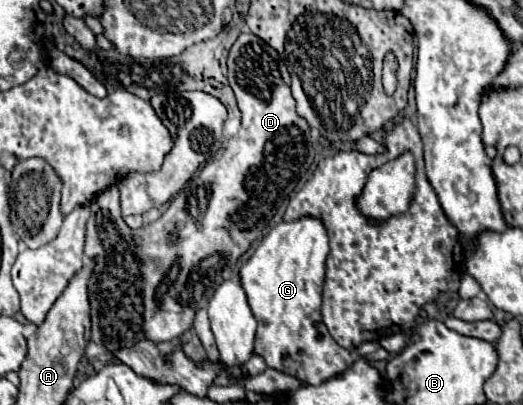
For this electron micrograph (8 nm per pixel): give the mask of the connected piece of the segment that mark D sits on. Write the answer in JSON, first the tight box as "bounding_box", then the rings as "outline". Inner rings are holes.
{"bounding_box":[85,31,313,351],"outline":[[[243,31],[229,51],[227,67],[229,85],[235,91],[243,121],[239,133],[229,139],[221,159],[209,161],[201,169],[199,177],[189,183],[187,191],[181,191],[173,203],[169,203],[169,209],[159,217],[159,221],[149,223],[143,229],[130,229],[123,220],[115,185],[101,191],[91,203],[85,243],[85,255],[95,259],[95,267],[89,277],[91,339],[103,345],[107,351],[131,347],[141,339],[159,343],[181,337],[193,325],[197,307],[205,307],[213,289],[221,285],[221,281],[233,277],[231,267],[235,267],[237,259],[251,247],[255,239],[259,239],[281,203],[289,197],[297,181],[313,163],[313,153],[307,153],[309,125],[295,111],[295,101],[289,89],[289,71],[279,53],[251,31]],[[191,199],[195,201],[197,219],[189,213]]]}

